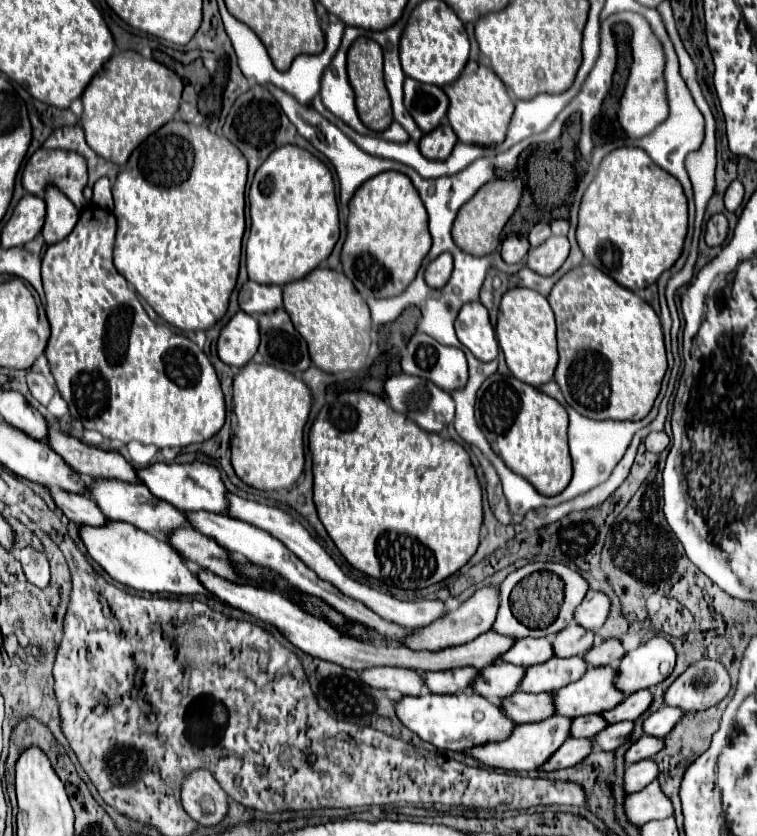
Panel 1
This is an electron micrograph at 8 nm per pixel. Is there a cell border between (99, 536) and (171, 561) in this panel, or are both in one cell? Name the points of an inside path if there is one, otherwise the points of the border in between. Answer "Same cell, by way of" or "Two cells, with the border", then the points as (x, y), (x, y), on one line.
Same cell, by way of (172, 567)

